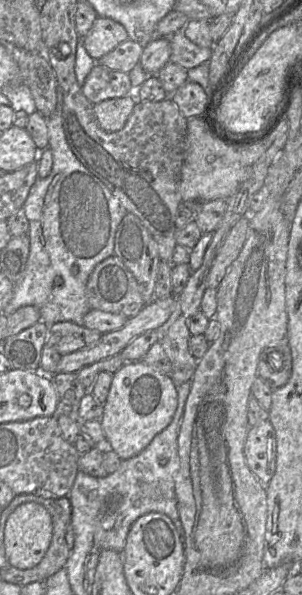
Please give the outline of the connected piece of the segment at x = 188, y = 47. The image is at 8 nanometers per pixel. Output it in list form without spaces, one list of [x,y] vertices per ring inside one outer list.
[[[183,29],[168,38],[172,49],[170,62],[187,70],[208,62],[212,56],[212,48],[196,45],[184,35]]]

